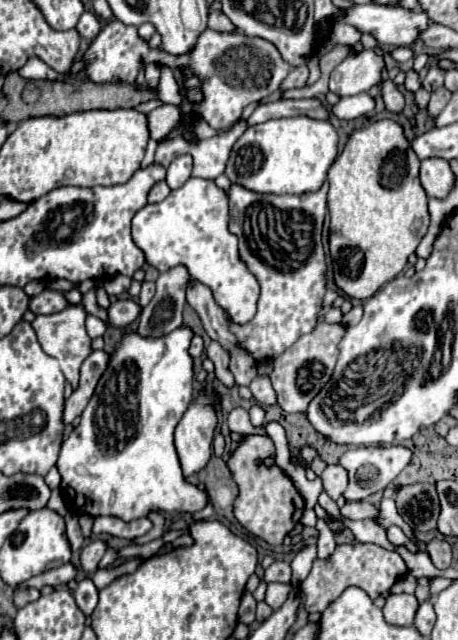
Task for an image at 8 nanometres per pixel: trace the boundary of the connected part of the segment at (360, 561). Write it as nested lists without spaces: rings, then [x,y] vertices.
[[[338,544],[332,556],[326,560],[314,560],[314,566],[308,578],[300,584],[300,600],[306,612],[322,612],[334,598],[342,594],[348,586],[358,586],[376,600],[380,594],[390,590],[396,580],[400,580],[408,572],[406,562],[398,552],[384,550],[376,544]]]

